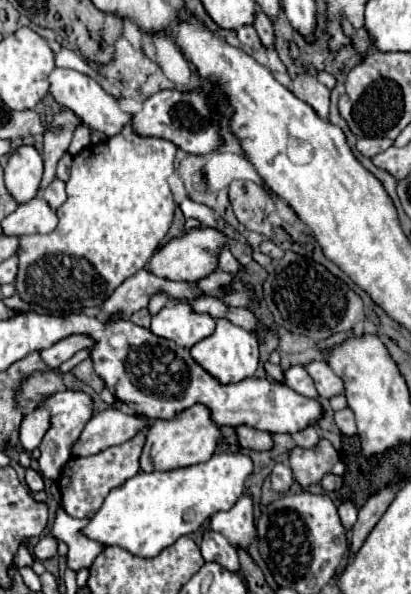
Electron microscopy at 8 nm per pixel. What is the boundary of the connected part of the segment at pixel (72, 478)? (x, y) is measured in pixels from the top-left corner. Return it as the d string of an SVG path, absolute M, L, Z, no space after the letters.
M137 433L133 439L121 445L113 445L101 453L89 457L71 457L65 465L65 475L59 477L59 489L63 499L61 503L65 511L77 519L93 517L111 489L117 489L127 479L139 473L139 457L143 451L143 441L145 441L145 433Z

